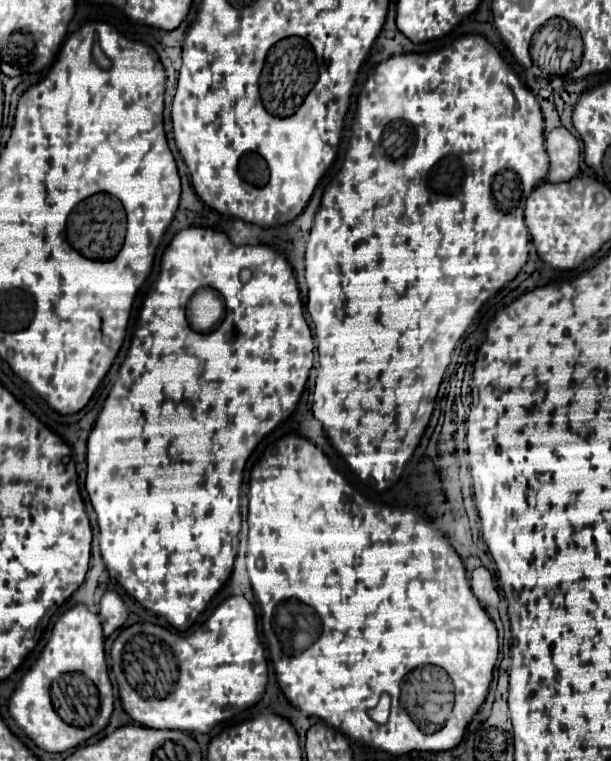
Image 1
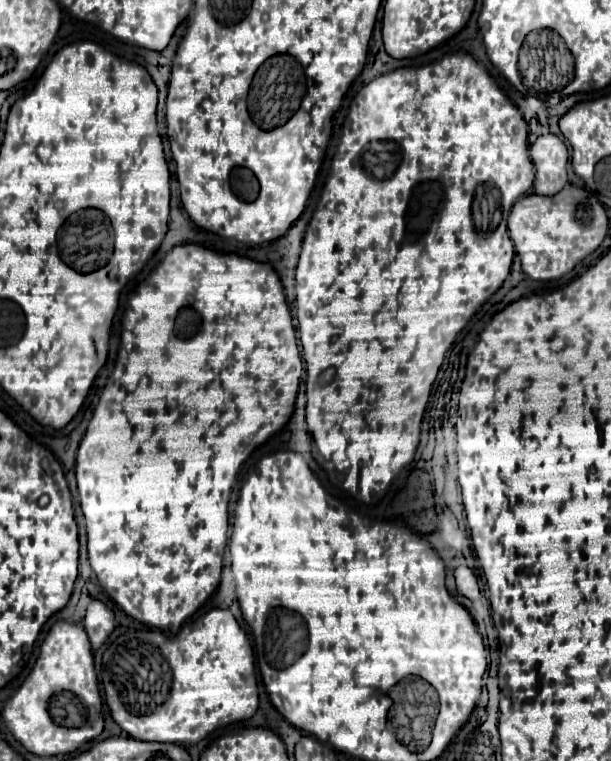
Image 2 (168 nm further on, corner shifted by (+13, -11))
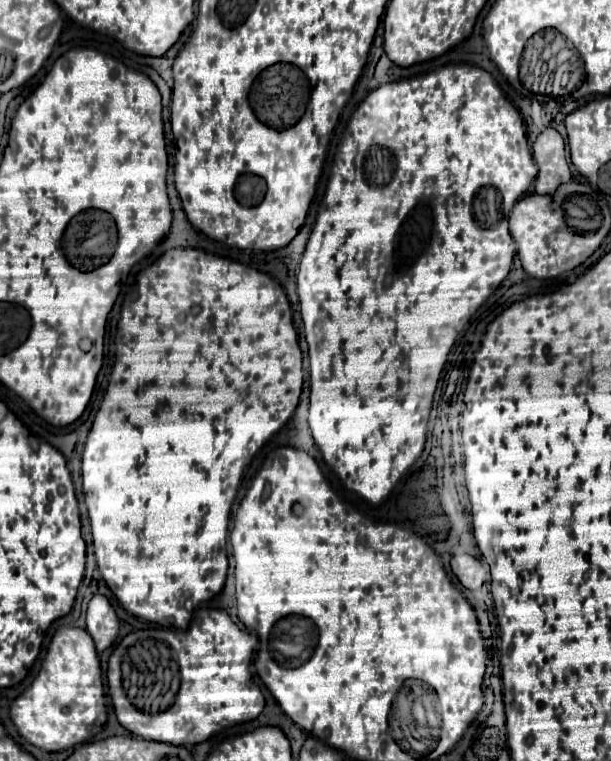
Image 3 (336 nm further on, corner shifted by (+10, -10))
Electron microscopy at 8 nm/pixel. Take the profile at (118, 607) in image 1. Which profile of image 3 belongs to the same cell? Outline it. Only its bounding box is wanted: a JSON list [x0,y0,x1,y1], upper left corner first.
[87,595,119,651]

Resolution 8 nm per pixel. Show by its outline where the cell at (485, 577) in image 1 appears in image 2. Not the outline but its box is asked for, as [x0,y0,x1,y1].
[454,564,480,600]

